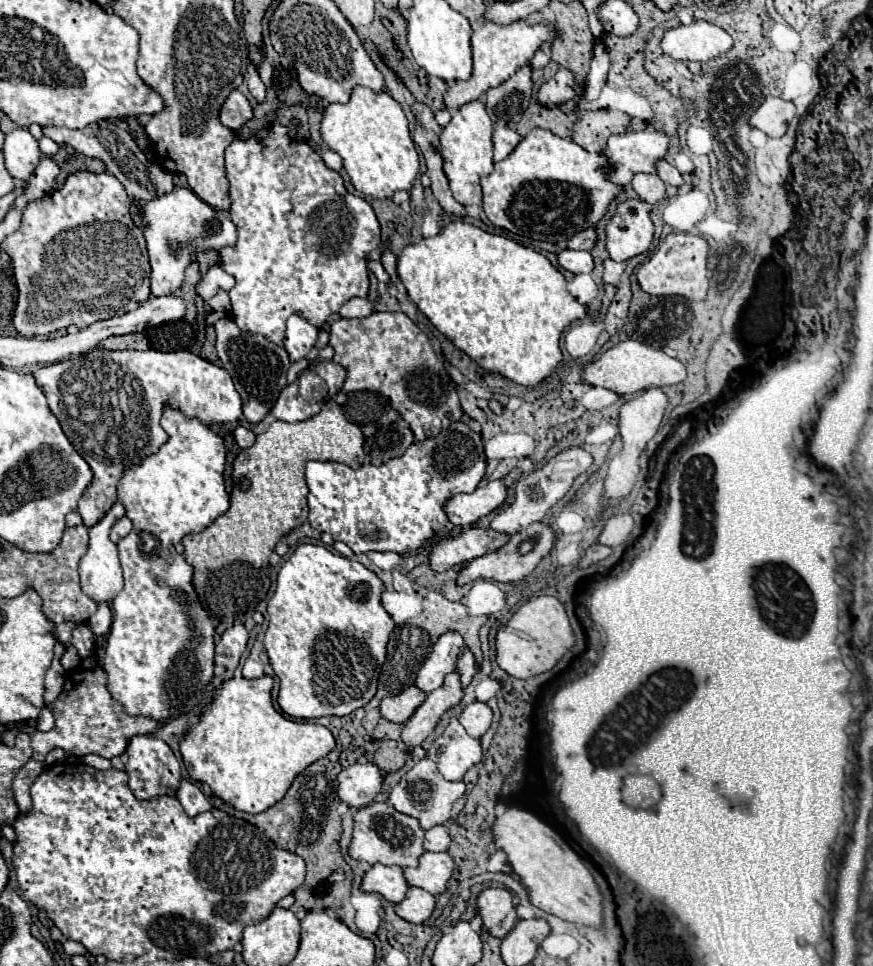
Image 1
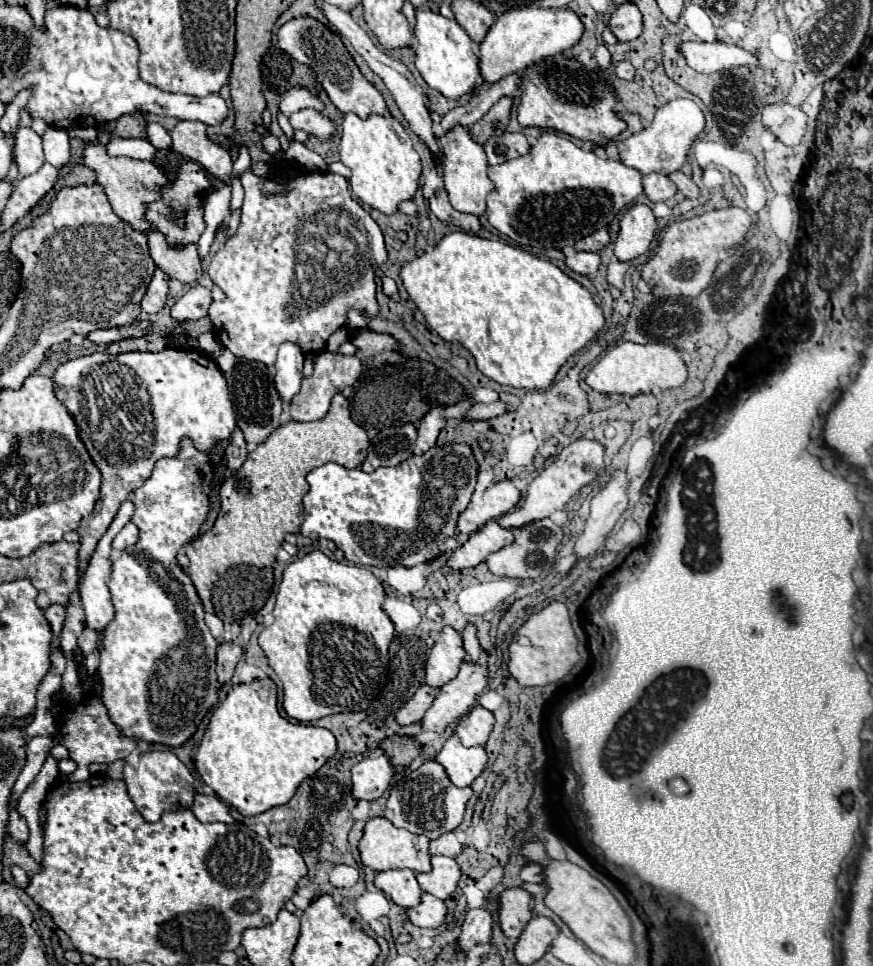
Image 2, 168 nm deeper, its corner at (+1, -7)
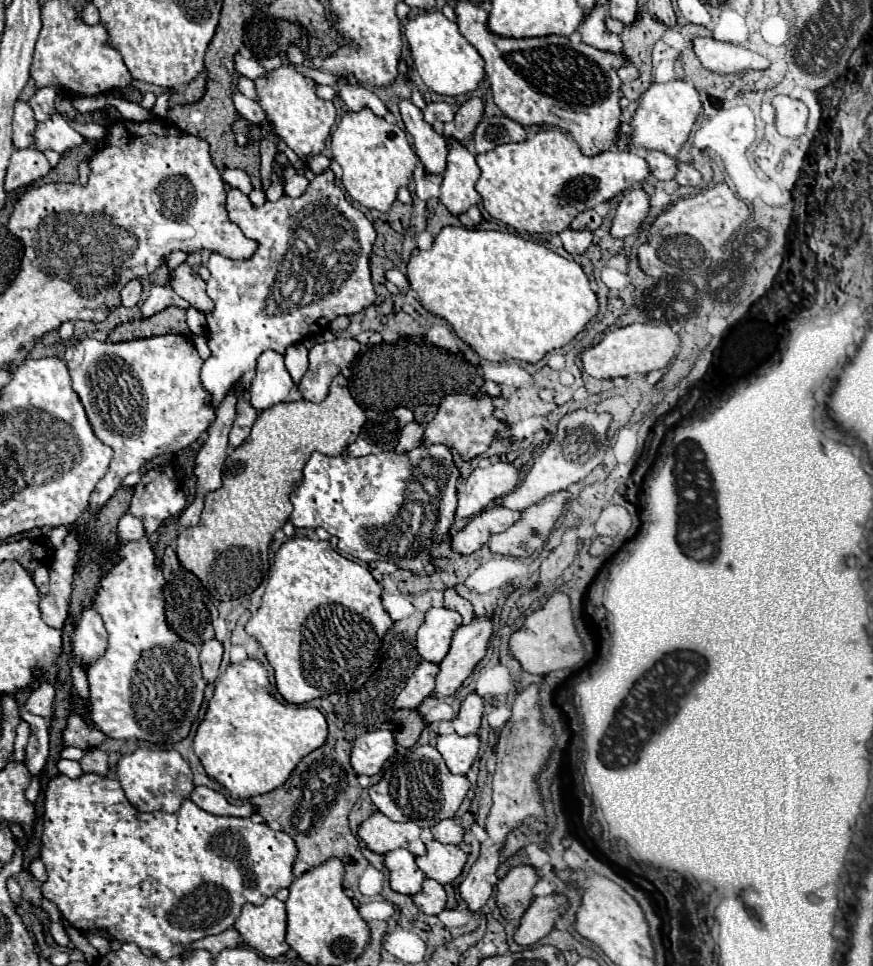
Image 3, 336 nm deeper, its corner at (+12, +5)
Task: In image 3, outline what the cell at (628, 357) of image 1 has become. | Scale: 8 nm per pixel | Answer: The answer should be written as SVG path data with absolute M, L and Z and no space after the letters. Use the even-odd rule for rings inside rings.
M632 323L620 329L612 329L604 339L582 353L584 371L596 379L614 379L628 377L634 373L650 373L664 369L674 359L674 349L678 345L678 335L668 325L650 325L650 323Z

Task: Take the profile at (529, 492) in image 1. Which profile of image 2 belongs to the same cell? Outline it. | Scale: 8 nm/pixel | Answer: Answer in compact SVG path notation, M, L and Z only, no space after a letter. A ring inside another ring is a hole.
M585 439L573 441L569 447L565 447L555 457L555 461L539 477L533 479L533 483L527 489L525 501L519 505L519 509L513 509L513 511L505 513L503 517L499 517L499 525L505 527L505 529L519 529L519 527L523 527L527 523L541 521L541 519L549 517L553 511L563 509L565 503L581 487L591 483L601 467L603 467L603 445L599 445L597 441L585 441Z

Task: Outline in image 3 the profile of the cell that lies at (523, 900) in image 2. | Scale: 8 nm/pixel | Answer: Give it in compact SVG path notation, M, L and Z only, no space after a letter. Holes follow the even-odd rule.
M516 865L498 881L498 907L510 921L520 919L530 907L532 889L538 883L538 873L532 865Z

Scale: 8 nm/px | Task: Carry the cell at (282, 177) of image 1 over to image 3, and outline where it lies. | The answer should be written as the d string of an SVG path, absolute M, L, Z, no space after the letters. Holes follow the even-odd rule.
M332 171L316 175L316 179L308 185L306 193L300 199L284 195L276 203L266 201L266 205L262 207L254 207L240 189L232 189L228 191L228 217L242 229L246 237L256 239L260 245L258 251L246 261L230 261L220 253L212 253L206 261L206 267L210 271L206 291L216 307L212 313L206 315L208 347L212 355L204 361L200 379L202 387L206 387L210 395L210 407L214 409L218 409L230 387L246 371L256 369L258 357L264 351L272 349L284 355L290 345L300 343L306 337L316 337L324 333L338 315L360 313L376 299L368 269L368 259L376 239L374 227L364 217L364 213L360 213L346 201L344 191L334 181ZM330 227L338 227L336 233L328 233L326 229Z

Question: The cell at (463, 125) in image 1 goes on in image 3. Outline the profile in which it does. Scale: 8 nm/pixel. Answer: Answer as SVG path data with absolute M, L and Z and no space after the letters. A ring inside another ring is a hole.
M448 139L448 143L450 143L450 153L444 171L444 181L440 187L440 203L454 217L458 217L466 213L468 207L480 201L480 195L474 189L480 177L480 169L474 161L474 155L466 147L462 147L456 139Z

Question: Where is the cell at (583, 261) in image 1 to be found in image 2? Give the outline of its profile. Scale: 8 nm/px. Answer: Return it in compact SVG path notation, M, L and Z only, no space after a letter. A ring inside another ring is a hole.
M579 251L573 257L565 259L565 265L579 275L595 275L599 267L599 253L589 253L589 251Z

